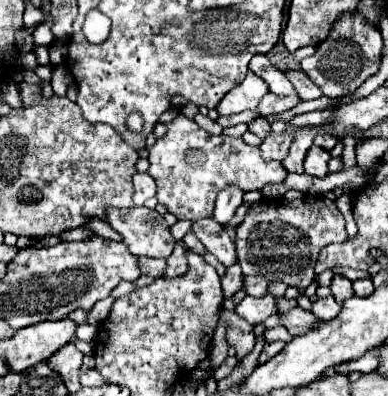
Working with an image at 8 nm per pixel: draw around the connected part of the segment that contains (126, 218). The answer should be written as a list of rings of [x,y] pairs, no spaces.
[[[148,207],[106,209],[108,223],[124,235],[124,243],[132,255],[140,257],[170,257],[176,239],[172,237],[164,217]]]

